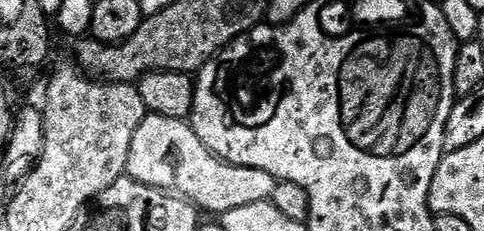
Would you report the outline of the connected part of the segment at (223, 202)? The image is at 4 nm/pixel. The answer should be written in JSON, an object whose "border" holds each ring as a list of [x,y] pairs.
{"border":[[[145,115],[142,126],[134,130],[134,142],[130,142],[130,158],[127,175],[146,186],[161,188],[163,192],[171,192],[195,204],[201,213],[219,214],[226,210],[234,210],[241,206],[250,206],[253,202],[271,200],[274,186],[278,183],[275,176],[266,174],[266,170],[254,170],[250,166],[238,166],[226,162],[221,156],[213,154],[208,147],[194,134],[188,120],[175,120],[161,116]]]}

